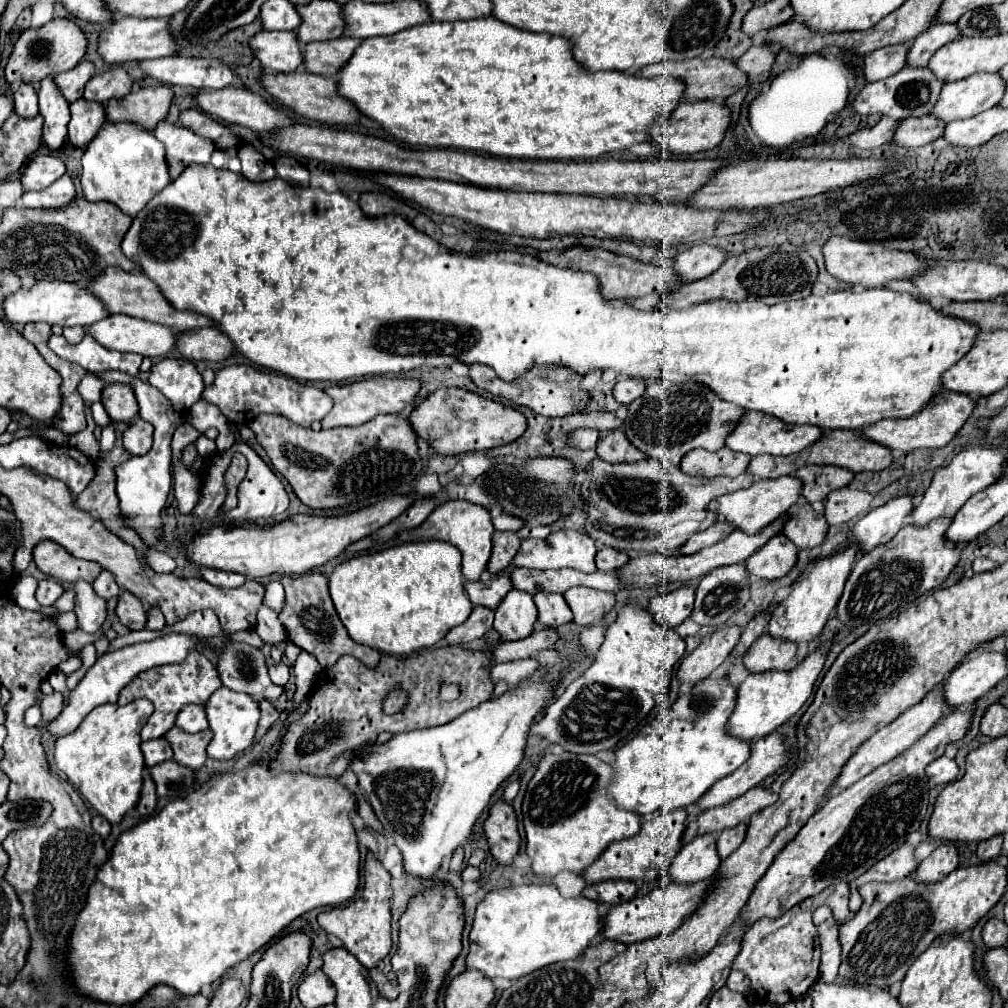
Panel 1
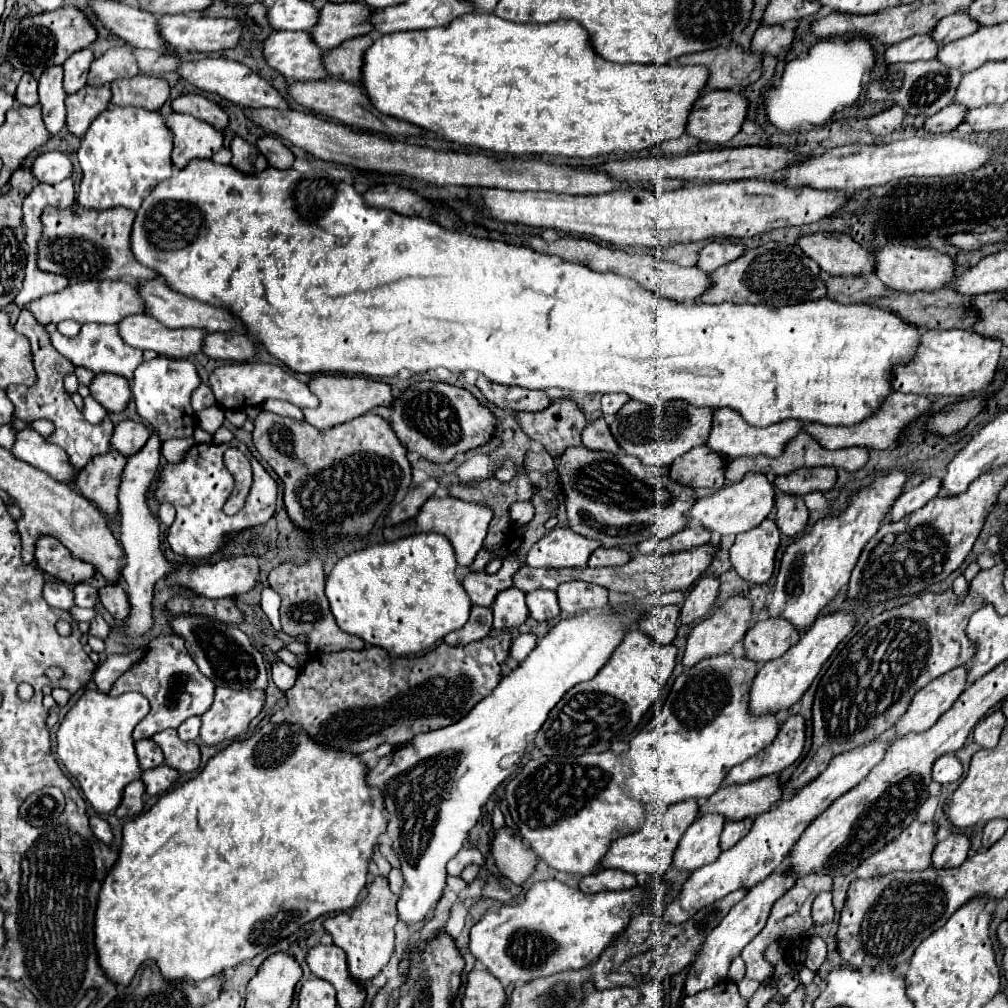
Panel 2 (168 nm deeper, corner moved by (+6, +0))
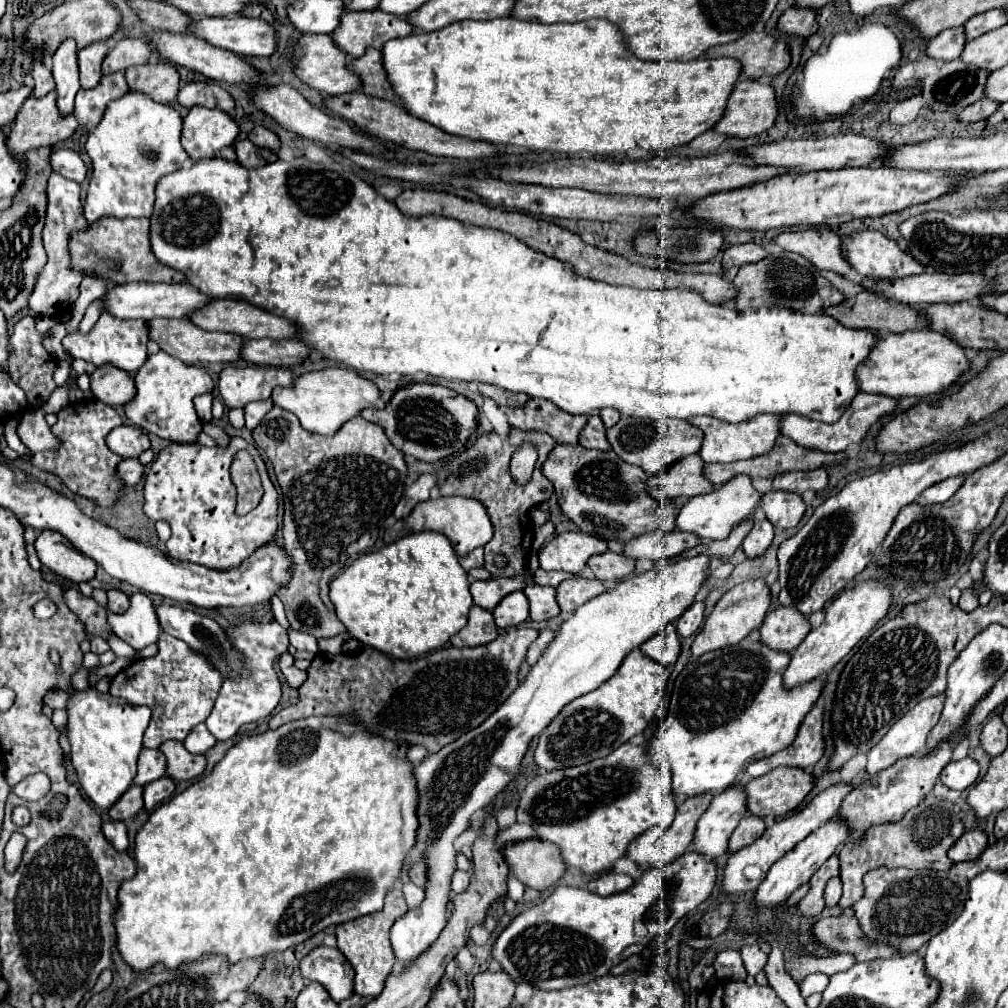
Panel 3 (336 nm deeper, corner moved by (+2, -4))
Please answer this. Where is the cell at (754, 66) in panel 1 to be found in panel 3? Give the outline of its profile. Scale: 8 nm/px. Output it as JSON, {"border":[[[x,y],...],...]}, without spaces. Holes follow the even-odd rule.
{"border":[[[789,7],[777,23],[777,29],[789,37],[801,37],[809,39],[817,31],[817,21],[815,21],[815,11],[811,9],[795,9]]]}

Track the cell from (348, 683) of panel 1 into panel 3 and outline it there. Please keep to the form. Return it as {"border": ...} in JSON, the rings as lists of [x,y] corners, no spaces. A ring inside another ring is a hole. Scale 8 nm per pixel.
{"border":[[[513,627],[503,631],[495,641],[487,645],[473,647],[473,649],[457,649],[453,645],[447,645],[411,661],[387,657],[385,653],[371,647],[363,647],[355,655],[319,653],[315,655],[315,659],[307,669],[307,681],[299,687],[299,701],[275,713],[269,721],[269,727],[275,729],[283,723],[303,719],[303,717],[321,717],[321,715],[349,717],[353,725],[365,729],[371,735],[377,735],[389,741],[409,743],[409,745],[425,745],[429,753],[435,753],[443,745],[455,741],[459,735],[479,727],[507,699],[507,695],[519,683],[517,681],[519,665],[525,659],[527,647],[535,639],[537,639],[535,629]]]}

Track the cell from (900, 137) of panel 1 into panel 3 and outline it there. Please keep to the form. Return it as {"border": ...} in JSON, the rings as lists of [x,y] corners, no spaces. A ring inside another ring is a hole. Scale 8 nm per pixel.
{"border":[[[979,99],[979,101],[971,103],[967,109],[963,109],[963,111],[957,115],[957,119],[959,119],[961,123],[965,123],[965,125],[975,123],[975,121],[983,121],[983,119],[987,119],[989,115],[993,115],[997,107],[999,107],[999,105],[997,105],[995,101]]]}

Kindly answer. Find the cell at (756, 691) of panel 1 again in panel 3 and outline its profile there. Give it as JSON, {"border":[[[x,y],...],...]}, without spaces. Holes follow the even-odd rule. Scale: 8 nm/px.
{"border":[[[877,581],[861,583],[851,591],[839,593],[825,609],[825,621],[817,629],[811,629],[803,643],[793,651],[791,661],[783,673],[785,689],[801,687],[813,679],[825,677],[887,615],[889,605],[891,591]]]}

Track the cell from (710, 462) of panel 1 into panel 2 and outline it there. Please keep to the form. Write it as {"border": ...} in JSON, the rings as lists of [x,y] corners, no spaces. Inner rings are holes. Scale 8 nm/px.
{"border":[[[699,445],[673,461],[673,465],[669,467],[669,477],[671,481],[679,485],[689,485],[691,489],[697,487],[721,489],[725,485],[723,465],[725,465],[723,457],[711,453],[707,445]]]}

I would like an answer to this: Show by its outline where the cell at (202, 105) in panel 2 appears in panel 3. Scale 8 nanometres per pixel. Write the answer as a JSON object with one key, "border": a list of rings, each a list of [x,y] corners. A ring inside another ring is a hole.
{"border":[[[195,81],[195,83],[187,83],[179,95],[177,95],[179,105],[191,109],[195,105],[205,105],[209,109],[219,109],[229,113],[231,117],[235,115],[235,103],[231,99],[231,95],[227,91],[223,91],[219,85],[213,83],[203,83],[203,81]]]}

